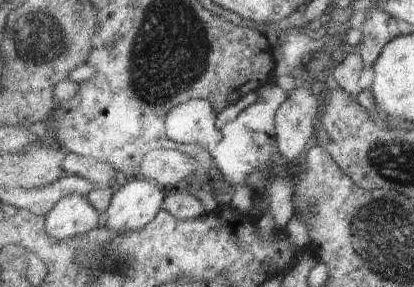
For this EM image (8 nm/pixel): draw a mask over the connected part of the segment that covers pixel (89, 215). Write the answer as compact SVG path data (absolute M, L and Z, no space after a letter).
M79 194L62 199L46 219L49 235L58 240L78 239L80 235L102 227L105 222L104 215L88 197Z

